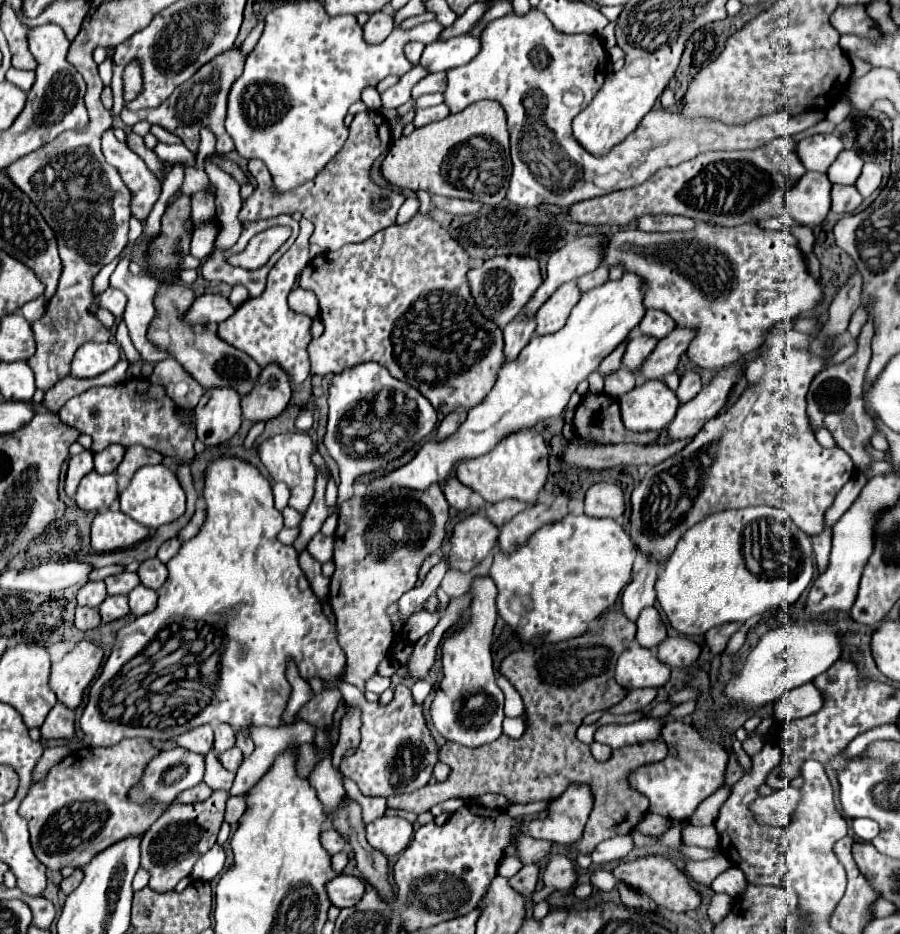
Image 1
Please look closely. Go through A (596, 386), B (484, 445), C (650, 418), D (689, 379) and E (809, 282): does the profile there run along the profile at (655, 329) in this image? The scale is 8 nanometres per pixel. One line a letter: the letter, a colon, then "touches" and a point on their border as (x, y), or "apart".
A: apart
B: touches (641, 319)
C: apart
D: apart
E: touches (665, 312)

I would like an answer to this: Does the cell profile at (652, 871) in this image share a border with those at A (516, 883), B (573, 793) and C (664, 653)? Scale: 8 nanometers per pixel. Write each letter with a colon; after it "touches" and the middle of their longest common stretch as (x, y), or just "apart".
A: apart
B: apart
C: apart

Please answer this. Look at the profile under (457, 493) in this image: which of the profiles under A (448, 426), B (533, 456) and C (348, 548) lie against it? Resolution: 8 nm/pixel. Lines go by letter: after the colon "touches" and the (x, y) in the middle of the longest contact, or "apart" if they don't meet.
A: apart
B: touches (464, 483)
C: touches (446, 500)

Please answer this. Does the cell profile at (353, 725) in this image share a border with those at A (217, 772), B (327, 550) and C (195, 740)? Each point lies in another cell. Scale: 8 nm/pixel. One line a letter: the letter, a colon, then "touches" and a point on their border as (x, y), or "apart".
A: apart
B: apart
C: apart

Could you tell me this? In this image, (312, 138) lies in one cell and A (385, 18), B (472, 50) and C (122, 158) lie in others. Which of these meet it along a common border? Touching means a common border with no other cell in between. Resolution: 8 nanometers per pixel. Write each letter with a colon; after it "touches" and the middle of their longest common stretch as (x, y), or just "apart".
A: touches (376, 42)
B: touches (433, 42)
C: apart

